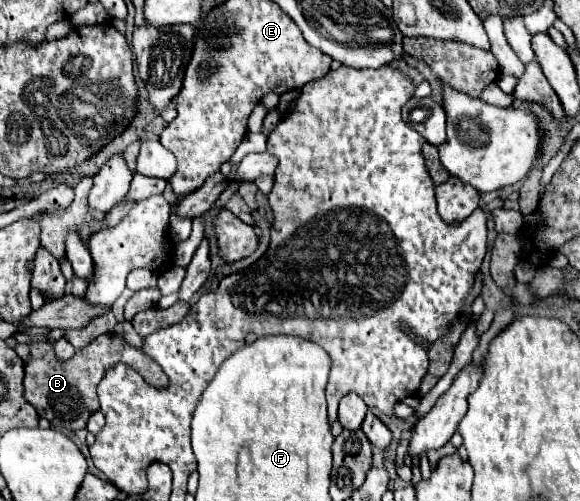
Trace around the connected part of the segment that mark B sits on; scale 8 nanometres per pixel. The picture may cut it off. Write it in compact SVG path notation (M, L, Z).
M101 335L97 337L93 343L89 343L87 347L79 349L71 359L61 361L55 355L55 349L51 343L31 343L31 355L29 359L23 361L25 367L25 387L29 385L31 391L31 405L37 409L39 417L49 419L51 427L63 427L63 429L71 429L71 431L79 431L85 429L87 419L91 417L91 413L95 413L99 409L99 399L97 399L97 385L103 379L105 371L117 363L125 363L129 367L133 367L135 371L139 371L139 375L151 383L153 387L163 389L167 385L167 375L163 373L163 369L147 355L141 353L141 349L135 349L133 345L129 345L127 341L121 341L123 337L119 335Z

